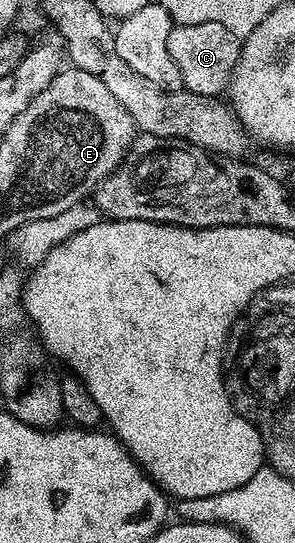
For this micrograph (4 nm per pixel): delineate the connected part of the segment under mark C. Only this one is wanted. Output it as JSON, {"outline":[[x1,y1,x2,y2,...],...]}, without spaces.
{"outline":[[194,23,193,25,173,24,170,31,170,59,178,63,184,88,203,97,220,97,232,82,232,72,240,58,241,38,235,37,222,23]]}

